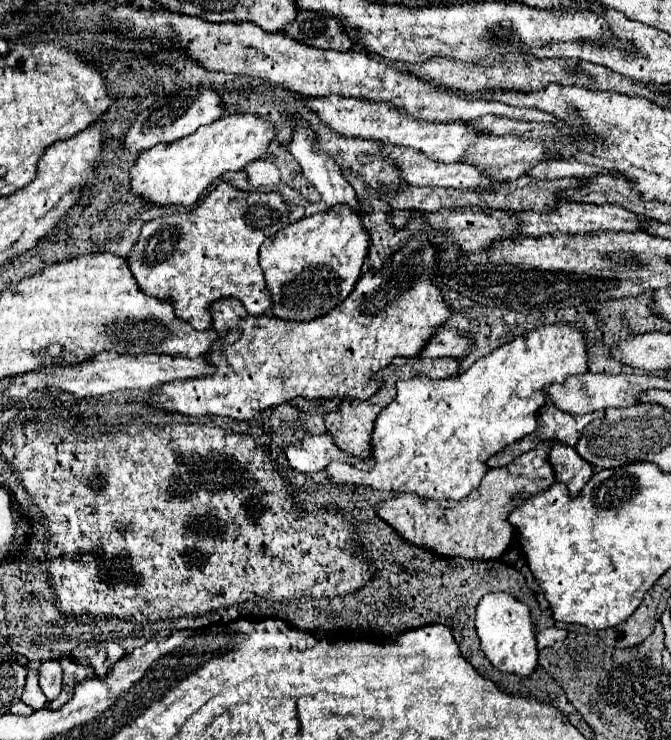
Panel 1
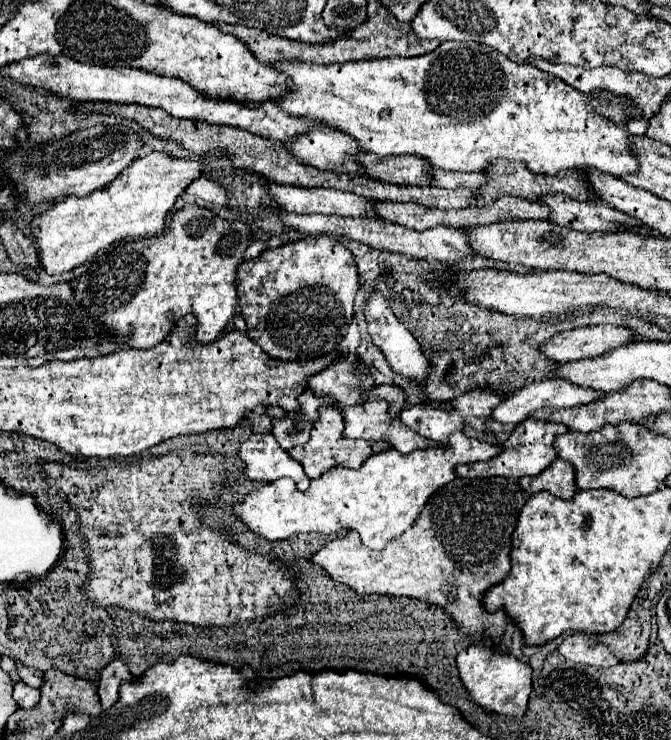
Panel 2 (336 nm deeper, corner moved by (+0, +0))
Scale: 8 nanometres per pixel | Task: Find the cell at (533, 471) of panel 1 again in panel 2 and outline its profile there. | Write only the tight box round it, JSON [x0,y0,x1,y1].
[312,478,528,646]

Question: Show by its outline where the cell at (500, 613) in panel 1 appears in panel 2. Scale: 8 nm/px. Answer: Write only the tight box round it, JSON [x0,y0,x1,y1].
[456,644,532,718]

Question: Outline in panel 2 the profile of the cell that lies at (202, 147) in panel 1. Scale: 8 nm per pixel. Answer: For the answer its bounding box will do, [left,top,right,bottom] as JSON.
[30,152,200,274]

